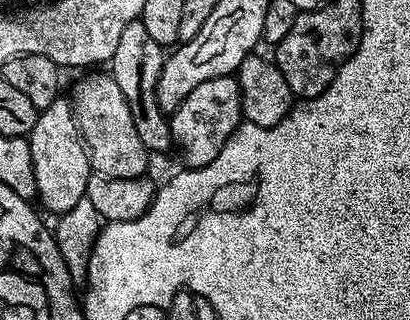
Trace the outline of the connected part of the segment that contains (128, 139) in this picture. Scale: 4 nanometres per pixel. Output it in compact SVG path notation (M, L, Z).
M96 73L85 74L88 75L85 79L78 80L76 88L73 89L72 95L70 94L72 112L76 115L76 124L84 139L84 148L88 150L88 163L95 174L104 175L106 179L141 177L148 167L150 152L146 149L146 145L142 145L142 140L134 130L134 117L130 117L130 105L126 105L126 97L122 97L122 89L118 89L111 74L92 74Z

